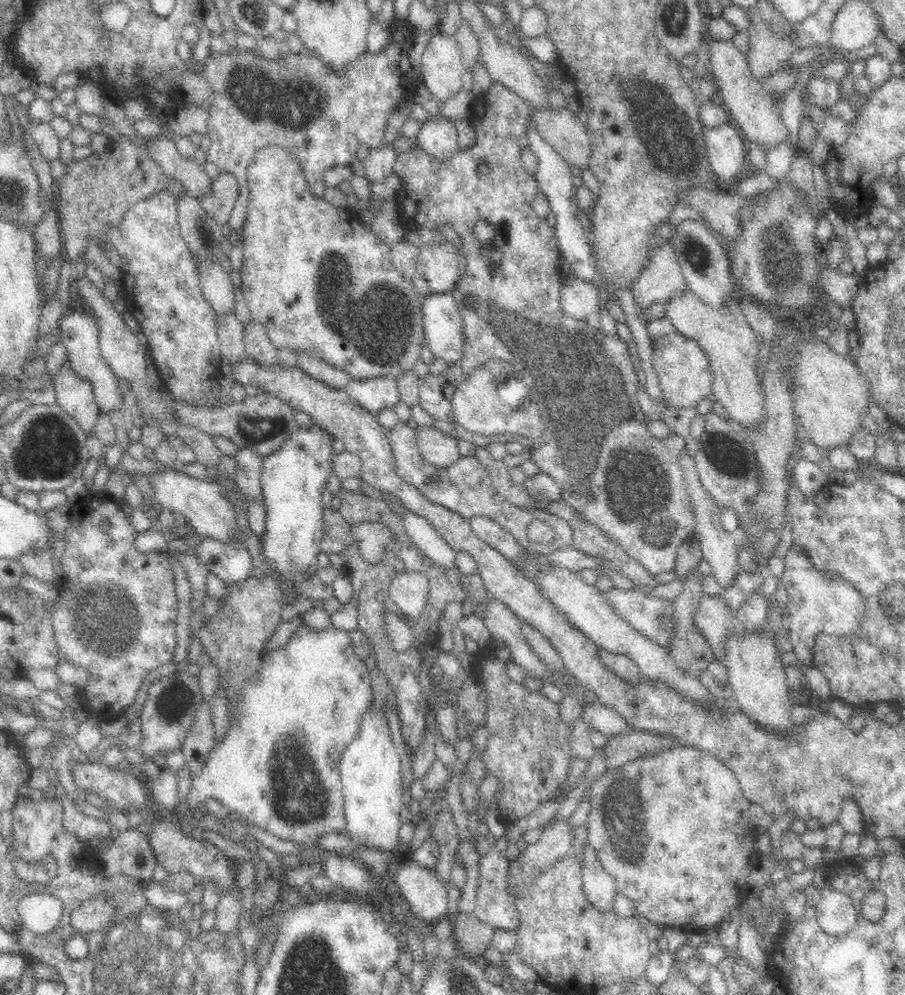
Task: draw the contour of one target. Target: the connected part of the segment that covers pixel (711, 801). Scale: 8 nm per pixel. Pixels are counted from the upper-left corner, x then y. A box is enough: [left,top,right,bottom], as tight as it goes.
[585,746,756,932]

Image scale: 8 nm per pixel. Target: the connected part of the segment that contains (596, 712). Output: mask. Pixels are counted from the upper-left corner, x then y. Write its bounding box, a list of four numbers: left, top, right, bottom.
[578,702,630,738]

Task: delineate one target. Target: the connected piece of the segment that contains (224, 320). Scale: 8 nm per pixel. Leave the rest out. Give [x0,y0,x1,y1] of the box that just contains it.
[215,311,246,363]

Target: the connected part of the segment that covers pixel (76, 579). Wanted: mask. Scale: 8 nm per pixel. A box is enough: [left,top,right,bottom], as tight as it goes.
[47,500,178,723]

